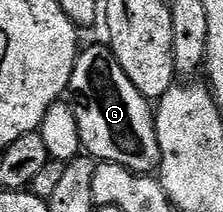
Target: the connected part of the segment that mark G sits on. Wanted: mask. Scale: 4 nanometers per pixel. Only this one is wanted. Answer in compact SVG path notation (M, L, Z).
M107 45L92 46L89 50L81 49L77 53L67 93L78 120L81 147L93 159L113 162L135 174L151 175L159 167L160 145L153 107L149 99L138 92L126 72L122 72Z

